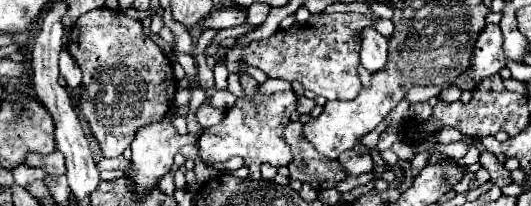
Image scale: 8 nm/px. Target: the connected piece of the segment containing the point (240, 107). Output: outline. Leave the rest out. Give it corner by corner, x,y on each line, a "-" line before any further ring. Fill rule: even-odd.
240,75
240,85
248,99
238,99
232,109
224,113
224,119
210,129
204,129
198,139
198,157
206,165
224,163
238,155
250,167
250,177
260,179
260,165
270,163
274,167
290,165
292,149
284,141
284,125
288,125
290,115
296,111
296,95
292,91
278,91
272,95
262,95
258,83
250,75

